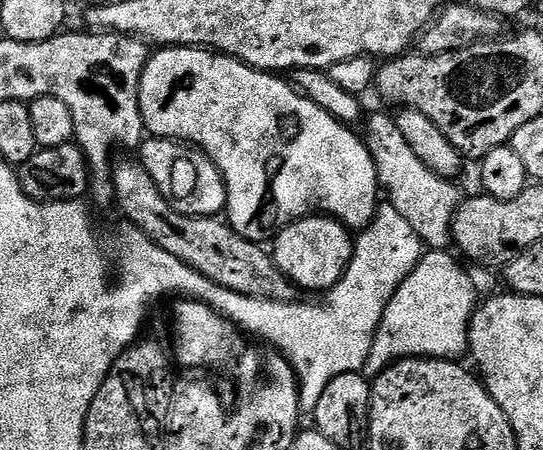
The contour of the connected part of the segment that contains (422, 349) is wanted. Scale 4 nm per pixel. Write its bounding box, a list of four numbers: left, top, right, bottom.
[362,251,478,380]

